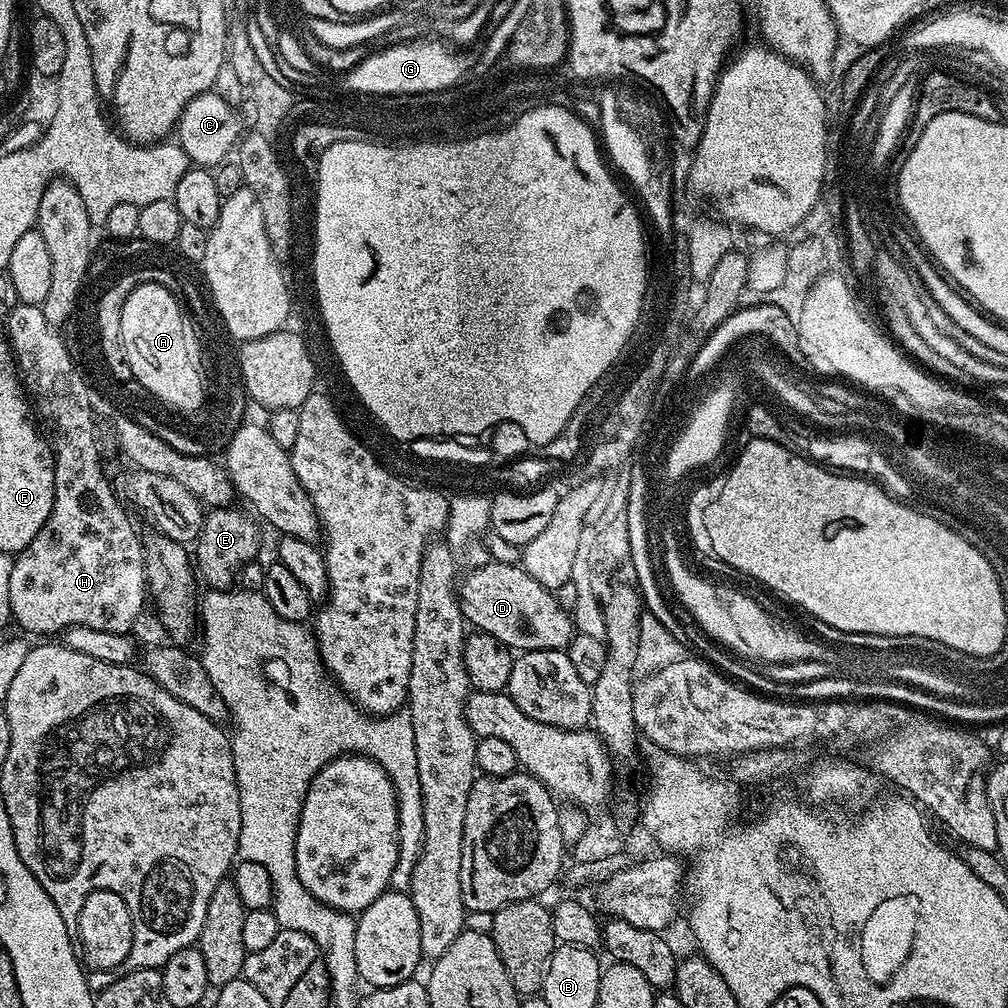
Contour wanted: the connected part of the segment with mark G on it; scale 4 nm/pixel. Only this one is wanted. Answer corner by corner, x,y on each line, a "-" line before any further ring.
439,40
400,47
384,56
370,52
358,65
347,71
347,86
353,93
390,96
397,94
429,94
456,84
464,70
463,53
452,52

